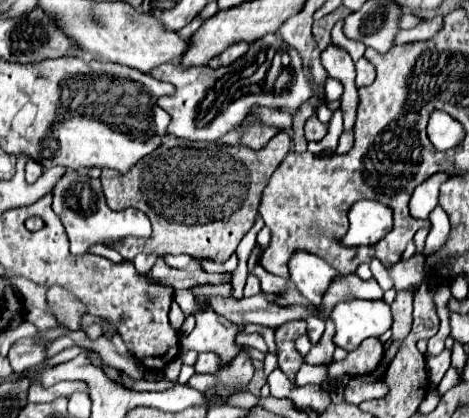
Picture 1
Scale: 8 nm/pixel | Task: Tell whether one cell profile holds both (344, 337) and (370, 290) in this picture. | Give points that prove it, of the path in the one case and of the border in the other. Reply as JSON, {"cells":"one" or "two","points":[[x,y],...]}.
{"cells":"two","points":[[329,311],[333,310],[334,306],[337,303],[343,301],[350,301],[351,299],[364,299],[369,301],[382,300]]}

